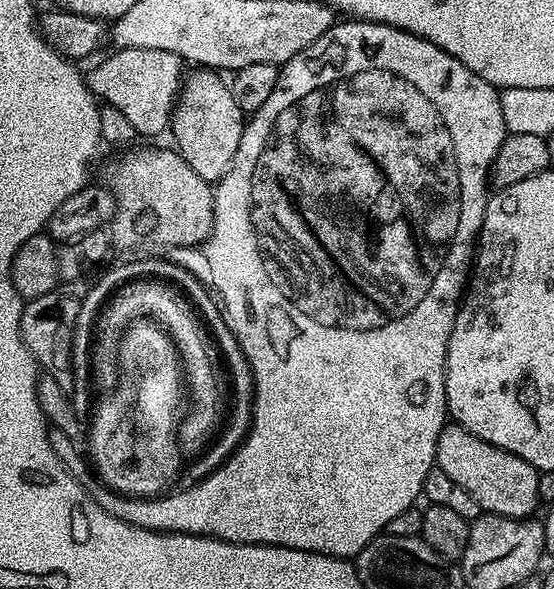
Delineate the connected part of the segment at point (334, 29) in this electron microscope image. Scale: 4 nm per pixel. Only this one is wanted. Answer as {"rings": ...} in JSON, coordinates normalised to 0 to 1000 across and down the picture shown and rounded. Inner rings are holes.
{"rings":[[[639,32],[625,37],[632,39],[605,37],[592,56],[585,56],[585,63],[563,70],[563,76],[556,76],[542,90],[534,90],[534,97],[527,97],[516,107],[507,109],[498,151],[491,151],[484,171],[477,171],[477,178],[469,178],[469,185],[457,190],[442,204],[437,231],[433,233],[433,253],[426,253],[426,267],[419,273],[412,294],[404,294],[401,306],[384,319],[386,380],[379,390],[379,401],[368,414],[368,424],[372,424],[372,450],[379,457],[381,475],[377,474],[377,479],[397,509],[412,559],[419,559],[419,565],[448,613],[451,630],[458,635],[458,688],[451,730],[444,733],[444,744],[415,767],[408,784],[397,788],[372,812],[345,818],[341,822],[345,827],[336,827],[330,834],[309,832],[291,844],[236,844],[190,823],[181,823],[175,812],[157,817],[155,812],[161,810],[164,795],[159,786],[159,795],[155,795],[146,769],[134,761],[139,759],[135,747],[125,745],[114,732],[92,730],[90,733],[94,762],[112,778],[116,791],[134,805],[135,813],[153,817],[152,825],[162,835],[164,844],[195,871],[202,871],[202,878],[217,878],[217,885],[231,885],[238,891],[258,895],[269,902],[316,902],[334,908],[379,908],[384,915],[403,915],[413,922],[475,922],[493,929],[542,932],[556,939],[605,942],[610,949],[632,949],[634,946],[644,946],[681,908],[691,907],[704,885],[713,883],[722,871],[729,871],[738,861],[745,861],[756,852],[755,847],[762,840],[765,817],[776,798],[787,791],[787,756],[794,749],[794,735],[800,725],[807,723],[809,718],[809,699],[805,696],[805,594],[809,593],[809,572],[816,565],[816,552],[823,545],[827,518],[834,511],[838,489],[843,486],[845,469],[852,460],[852,441],[859,431],[859,407],[865,392],[870,389],[870,370],[877,360],[877,340],[881,336],[877,311],[881,317],[884,282],[892,278],[895,260],[917,228],[912,195],[904,188],[901,149],[892,148],[881,138],[874,138],[874,131],[859,131],[859,124],[852,124],[852,117],[845,117],[830,104],[823,104],[823,97],[801,90],[801,83],[780,76],[771,66],[751,63],[742,53],[724,53],[718,46],[704,46],[697,39],[670,39],[657,32]]]}

